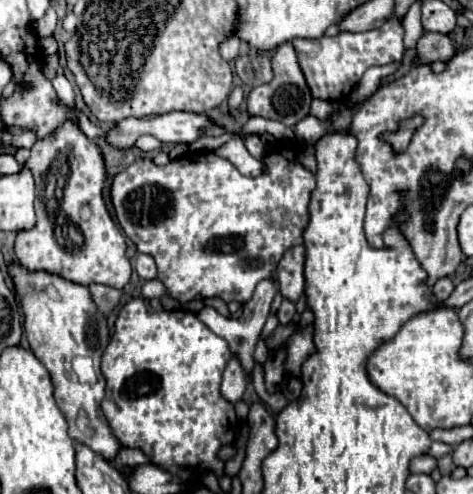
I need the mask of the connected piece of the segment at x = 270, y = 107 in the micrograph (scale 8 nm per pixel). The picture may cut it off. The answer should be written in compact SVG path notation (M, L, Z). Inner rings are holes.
M283 43L277 53L273 55L273 71L275 71L275 79L271 83L265 83L265 85L259 85L255 87L251 93L249 93L249 99L247 99L247 107L249 107L249 113L251 115L259 115L259 117L265 117L265 119L273 119L273 121L281 121L285 123L287 127L293 127L297 125L303 117L309 115L309 105L311 105L311 91L305 83L305 77L303 77L303 71L299 67L299 61L297 61L297 53L295 53L295 47L293 43Z

